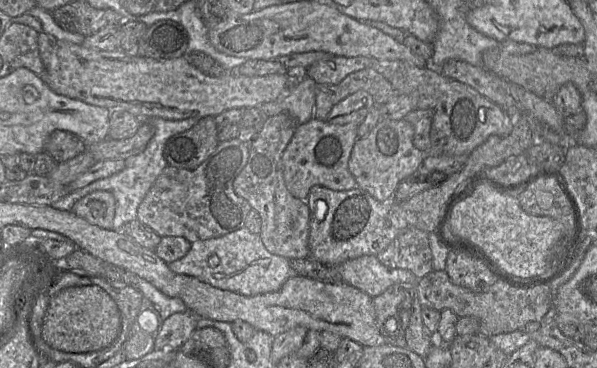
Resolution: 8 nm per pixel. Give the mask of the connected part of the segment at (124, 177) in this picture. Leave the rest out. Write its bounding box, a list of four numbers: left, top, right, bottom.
[51,117,199,233]

